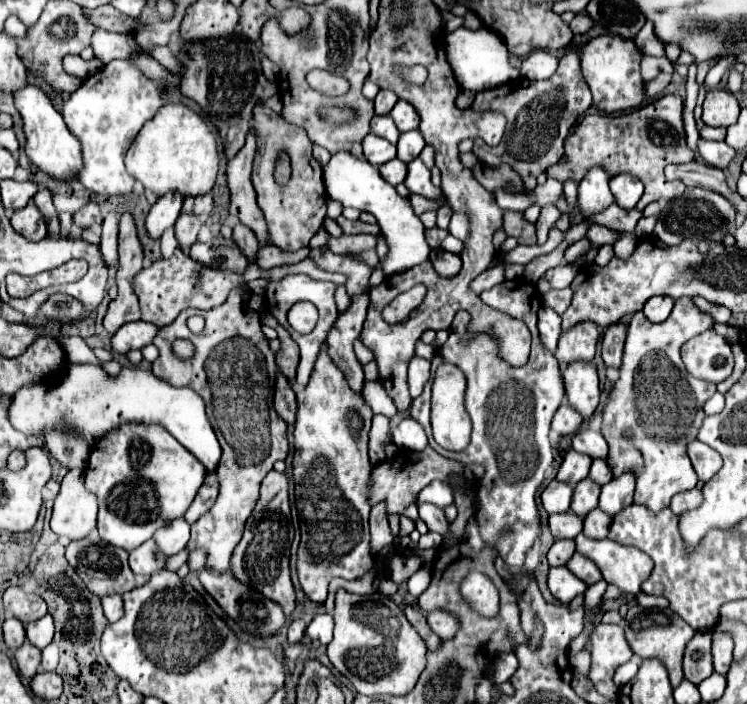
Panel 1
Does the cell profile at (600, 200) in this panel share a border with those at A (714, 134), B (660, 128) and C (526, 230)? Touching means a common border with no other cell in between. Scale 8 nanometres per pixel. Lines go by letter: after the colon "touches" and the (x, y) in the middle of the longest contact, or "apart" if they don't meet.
A: apart
B: touches (593, 167)
C: apart

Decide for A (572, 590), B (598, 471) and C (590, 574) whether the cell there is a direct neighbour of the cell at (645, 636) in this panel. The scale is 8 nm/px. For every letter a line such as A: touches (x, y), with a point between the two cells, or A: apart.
A: apart
B: apart
C: apart

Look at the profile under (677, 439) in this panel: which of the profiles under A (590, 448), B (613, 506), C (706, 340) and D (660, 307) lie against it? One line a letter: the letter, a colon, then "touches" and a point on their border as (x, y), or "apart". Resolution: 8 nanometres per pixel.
A: touches (606, 443)
B: touches (634, 481)
C: touches (684, 362)
D: touches (661, 321)

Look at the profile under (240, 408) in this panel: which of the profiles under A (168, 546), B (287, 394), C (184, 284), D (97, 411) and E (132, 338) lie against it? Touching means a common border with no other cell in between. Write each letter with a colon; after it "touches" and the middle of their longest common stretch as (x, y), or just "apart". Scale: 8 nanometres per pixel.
A: touches (189, 536)
B: touches (273, 405)
C: touches (201, 309)
D: touches (205, 409)
E: touches (154, 336)

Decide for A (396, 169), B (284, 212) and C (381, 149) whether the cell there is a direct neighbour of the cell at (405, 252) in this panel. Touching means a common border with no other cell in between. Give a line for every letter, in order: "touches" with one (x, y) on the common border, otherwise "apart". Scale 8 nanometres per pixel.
A: touches (384, 179)
B: touches (323, 181)
C: touches (368, 161)

